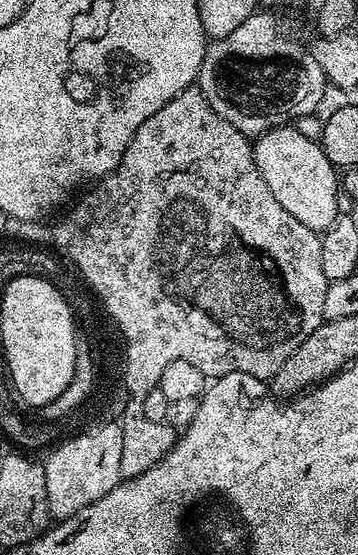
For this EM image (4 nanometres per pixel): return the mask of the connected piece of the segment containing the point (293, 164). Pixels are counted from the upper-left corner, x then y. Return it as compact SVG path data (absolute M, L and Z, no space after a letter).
M289 124L259 135L254 142L256 167L282 207L306 227L323 232L334 225L342 210L336 199L338 170L313 135L311 138L296 129L300 128Z

